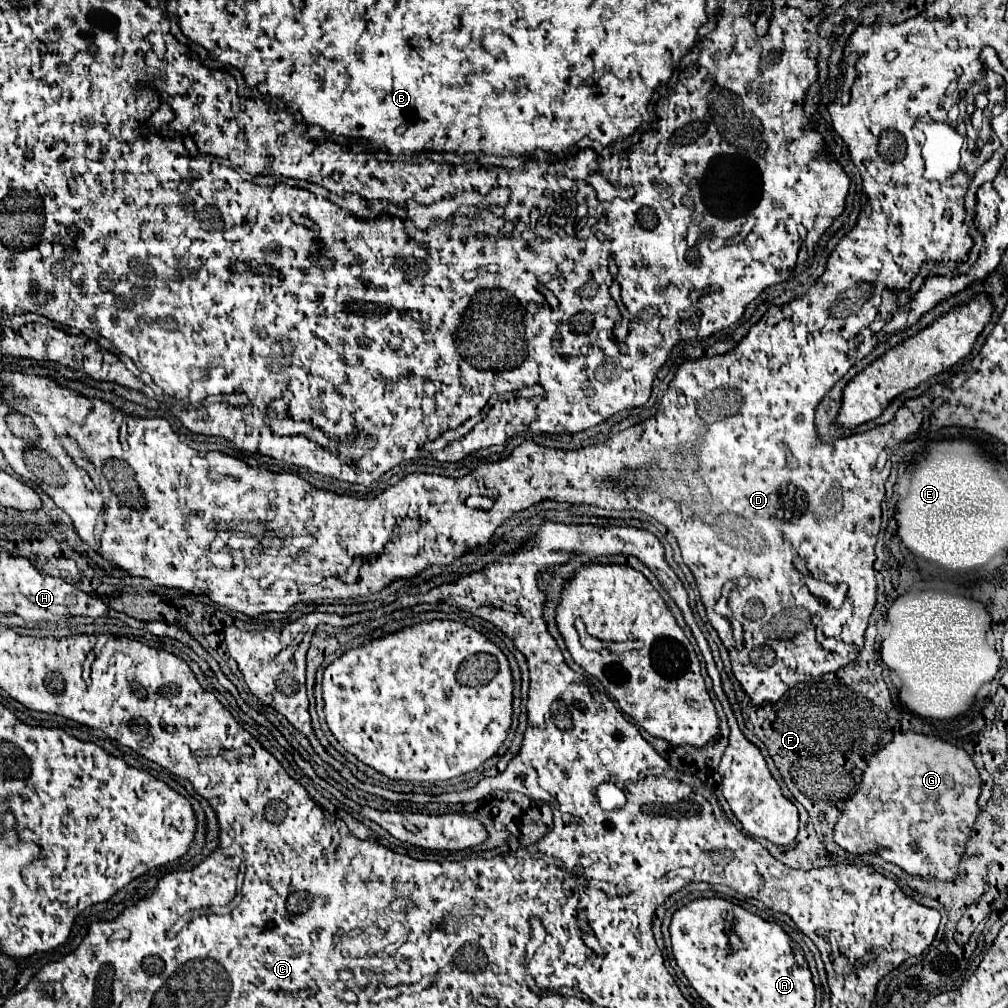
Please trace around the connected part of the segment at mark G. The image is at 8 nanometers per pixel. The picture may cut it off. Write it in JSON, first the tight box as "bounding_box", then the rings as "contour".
{"bounding_box":[833,731,979,881],"contour":[[[911,731],[897,733],[881,751],[873,755],[863,771],[859,789],[843,803],[841,815],[833,827],[833,841],[851,855],[875,853],[909,875],[919,875],[927,881],[953,881],[965,853],[965,843],[979,815],[979,793],[979,771],[963,749],[929,735]]]}

